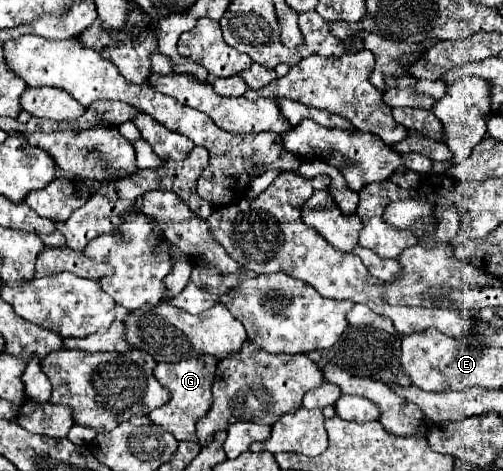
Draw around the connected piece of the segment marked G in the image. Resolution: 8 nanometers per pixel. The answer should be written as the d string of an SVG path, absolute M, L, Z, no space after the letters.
M203 355L201 359L187 359L179 363L157 363L153 375L171 393L171 399L149 413L151 423L159 425L163 431L169 431L177 441L197 441L195 423L211 407L211 383L215 377L215 365L217 361L211 355Z

